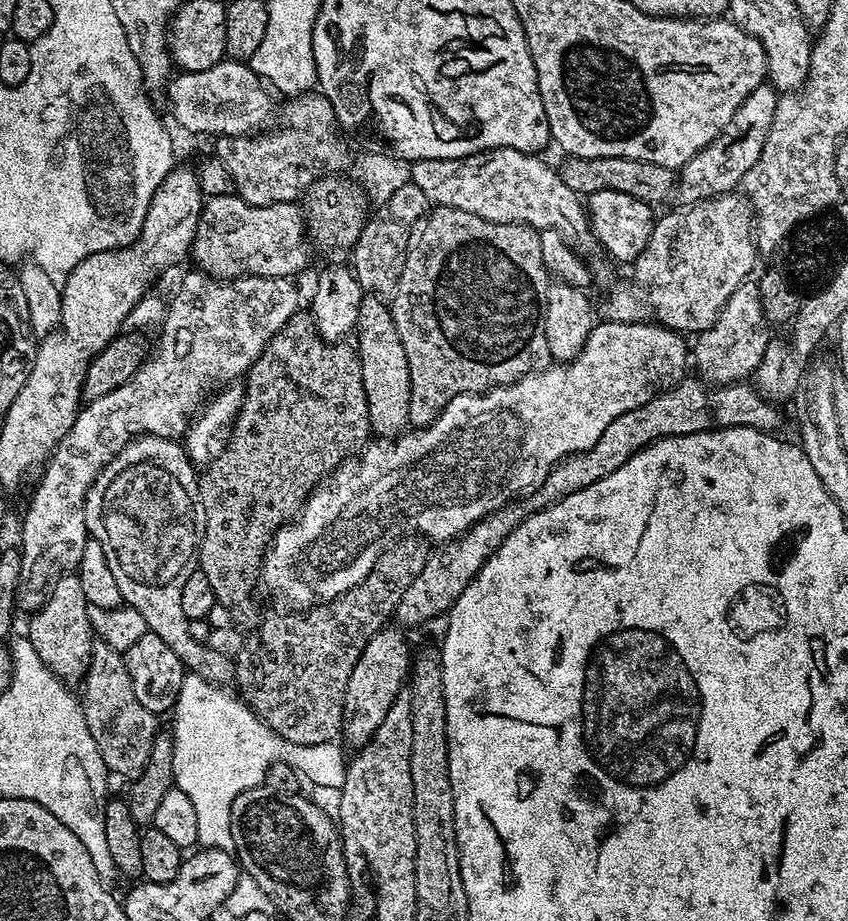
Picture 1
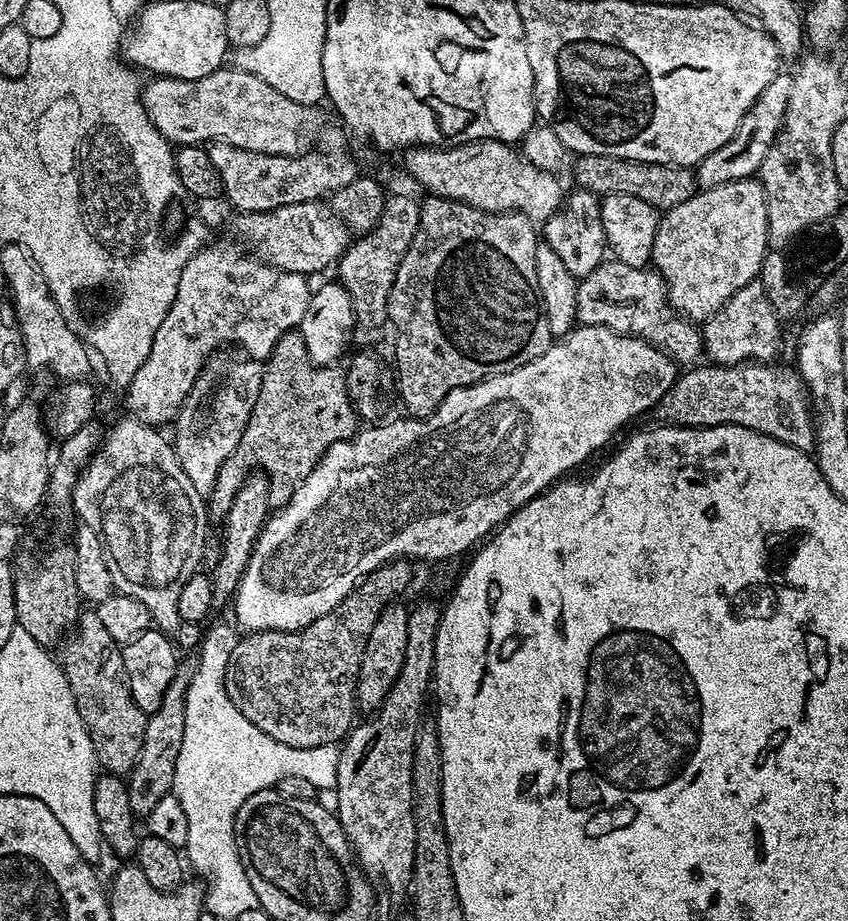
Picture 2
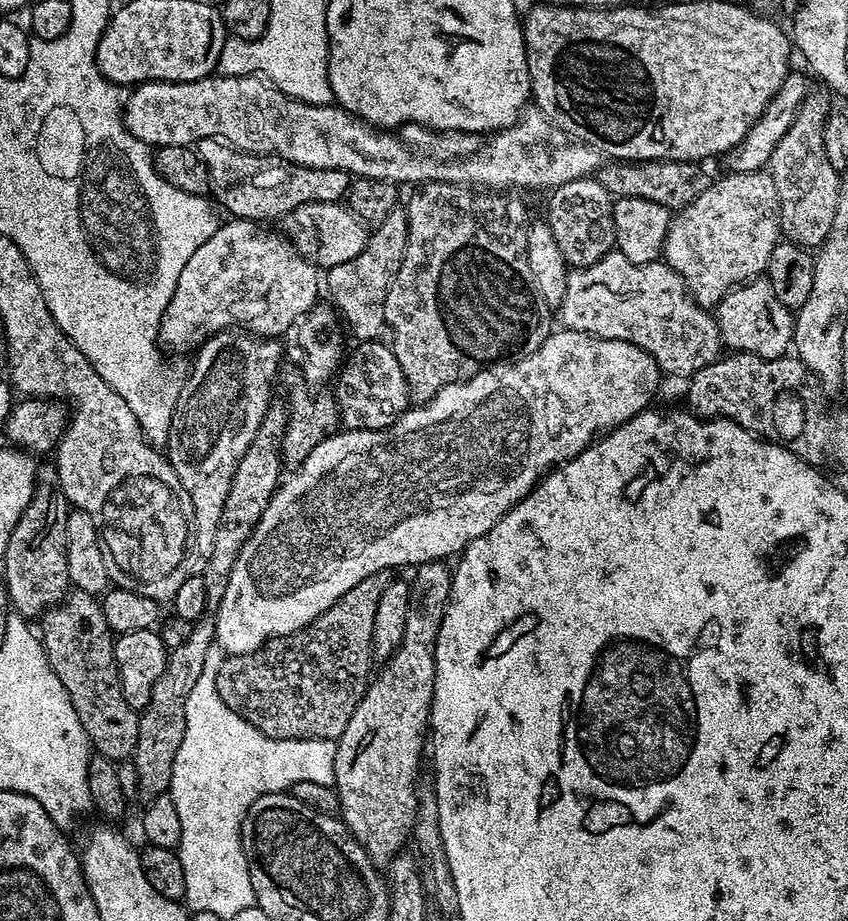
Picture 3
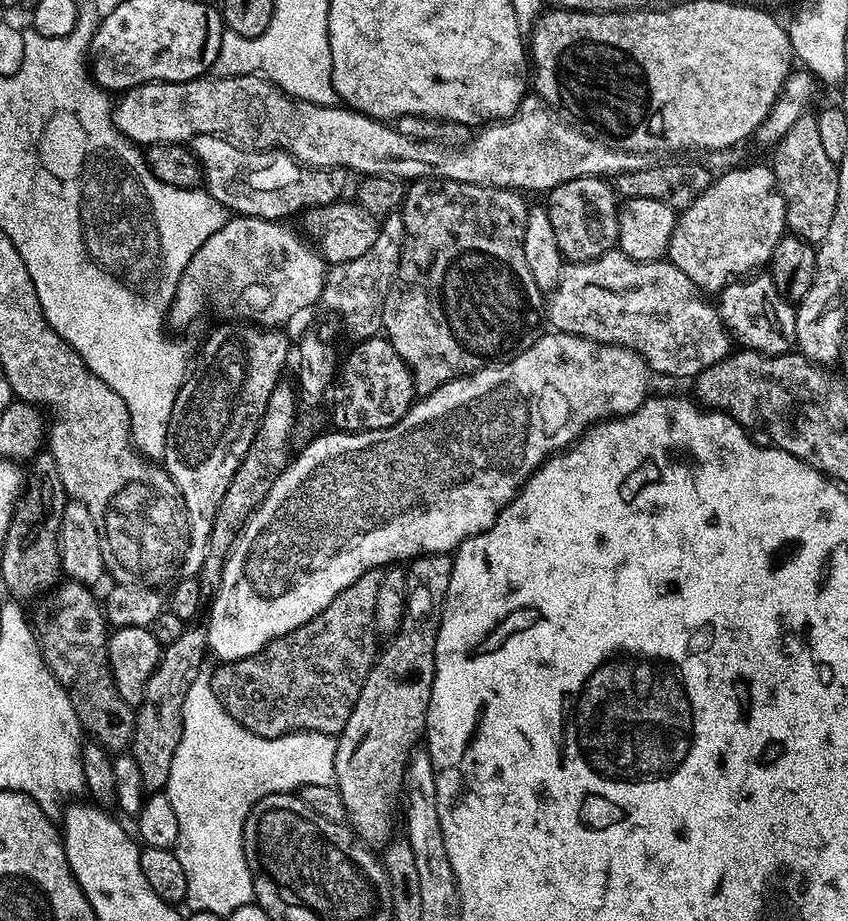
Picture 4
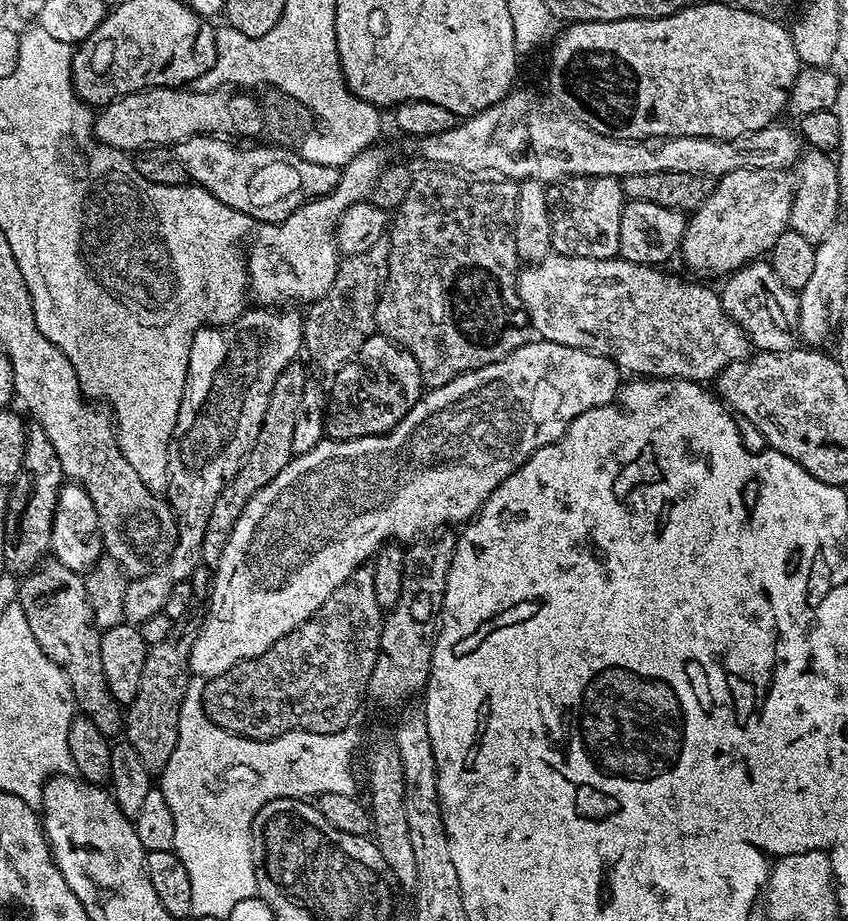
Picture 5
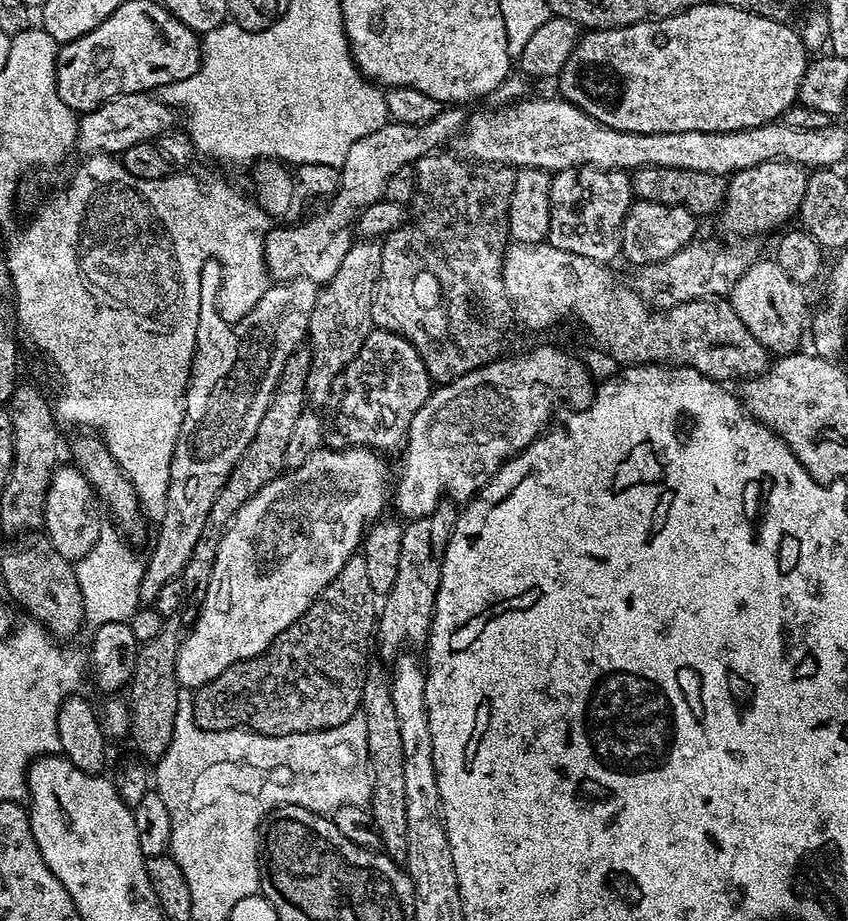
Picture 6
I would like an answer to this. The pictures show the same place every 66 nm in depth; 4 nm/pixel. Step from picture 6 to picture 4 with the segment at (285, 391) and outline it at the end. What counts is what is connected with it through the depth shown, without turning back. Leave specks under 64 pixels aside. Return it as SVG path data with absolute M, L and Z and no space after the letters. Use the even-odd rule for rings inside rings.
M282 378L270 390L270 402L266 402L266 410L260 419L258 430L254 434L254 442L250 442L250 450L242 458L230 486L226 486L226 495L218 502L218 514L212 519L212 529L208 539L208 547L203 549L204 561L200 564L200 590L204 594L215 594L222 582L224 559L232 549L237 534L250 518L250 514L270 494L270 486L287 470L292 452L292 431L296 428L296 408L298 409L298 388L288 378Z

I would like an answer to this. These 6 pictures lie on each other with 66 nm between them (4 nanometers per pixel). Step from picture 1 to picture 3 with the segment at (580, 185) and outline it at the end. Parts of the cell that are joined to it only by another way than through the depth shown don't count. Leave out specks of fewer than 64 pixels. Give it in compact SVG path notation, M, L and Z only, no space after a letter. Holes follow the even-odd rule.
M639 160L637 162L604 162L596 169L594 179L613 198L646 198L646 202L658 202L670 210L690 206L710 183L705 165L690 160Z

